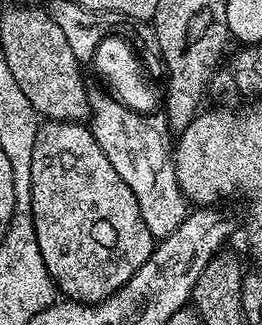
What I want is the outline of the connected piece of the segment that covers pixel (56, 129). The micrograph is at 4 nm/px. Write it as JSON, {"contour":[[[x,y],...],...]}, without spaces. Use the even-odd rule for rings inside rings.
{"contour":[[[49,120],[39,126],[34,143],[34,157],[32,158],[32,223],[35,226],[35,237],[38,245],[42,249],[42,261],[46,261],[46,269],[50,273],[52,282],[59,294],[65,300],[72,300],[76,303],[100,303],[120,287],[126,285],[128,281],[138,271],[139,267],[150,257],[154,240],[150,229],[146,229],[146,221],[142,221],[142,213],[138,209],[138,201],[134,193],[130,193],[130,185],[119,177],[115,172],[114,165],[107,160],[101,146],[98,145],[93,136],[91,128],[85,126],[83,122],[73,120]]]}

